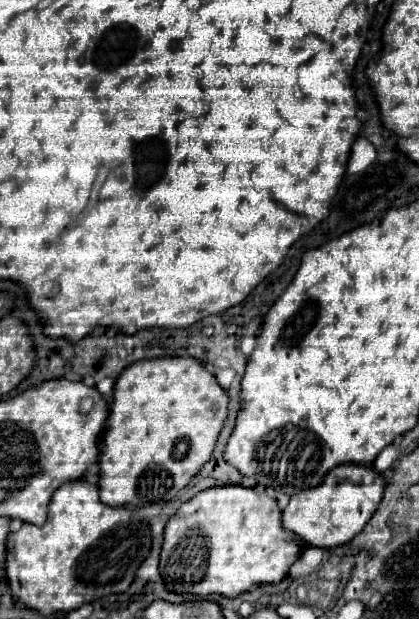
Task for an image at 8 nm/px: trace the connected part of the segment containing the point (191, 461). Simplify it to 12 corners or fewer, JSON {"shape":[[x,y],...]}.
{"shape":[[196,358],[134,362],[100,500],[164,504],[210,460],[228,394]]}

